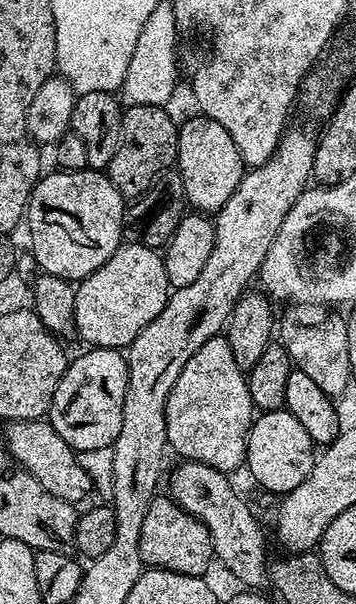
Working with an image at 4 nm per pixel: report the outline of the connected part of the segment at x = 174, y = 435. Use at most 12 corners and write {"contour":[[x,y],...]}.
{"contour":[[225,336],[167,396],[167,446],[232,472],[255,407]]}

